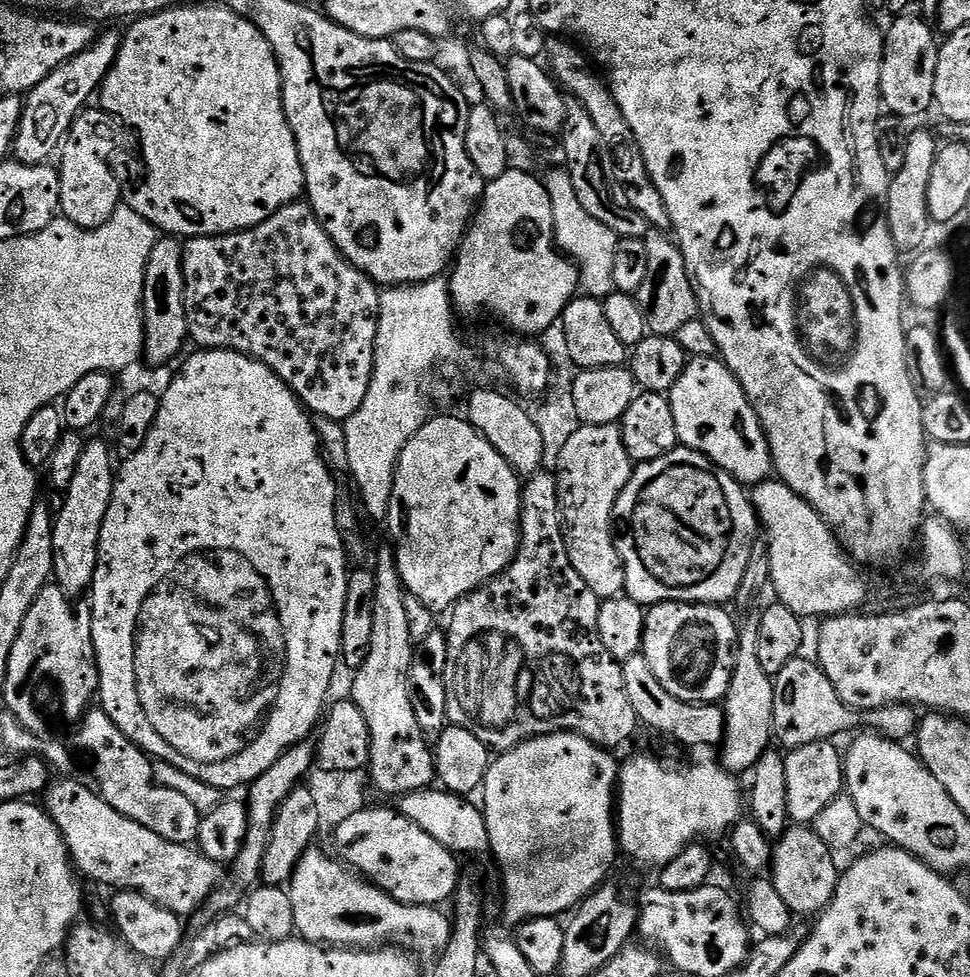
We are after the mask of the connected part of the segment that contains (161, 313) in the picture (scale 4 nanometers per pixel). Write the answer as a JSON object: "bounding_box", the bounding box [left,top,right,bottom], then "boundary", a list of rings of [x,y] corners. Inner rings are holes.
{"bounding_box":[144,238,189,364],"boundary":[[[176,238],[157,239],[146,262],[144,289],[144,355],[152,364],[168,364],[189,343],[186,318],[186,278],[184,277],[184,244]]]}

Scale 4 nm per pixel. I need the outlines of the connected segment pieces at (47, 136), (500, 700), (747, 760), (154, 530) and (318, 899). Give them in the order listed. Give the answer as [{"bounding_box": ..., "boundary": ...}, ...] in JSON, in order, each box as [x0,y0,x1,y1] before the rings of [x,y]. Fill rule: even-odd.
[{"bounding_box":[14,31,121,164],"boundary":[[[101,31],[94,43],[82,50],[82,54],[62,62],[58,70],[50,70],[50,74],[46,74],[46,78],[42,78],[42,82],[38,82],[38,86],[27,93],[14,145],[14,156],[19,163],[47,164],[59,153],[76,115],[89,107],[91,100],[88,99],[91,96],[93,99],[99,93],[106,74],[110,74],[118,58],[121,39],[119,31]]]},{"bounding_box":[446,470,638,754],"boundary":[[[541,470],[527,477],[520,493],[520,545],[510,566],[492,580],[487,580],[480,588],[468,596],[463,596],[451,609],[452,621],[446,627],[448,637],[448,657],[446,658],[446,710],[448,723],[451,727],[470,730],[470,734],[482,738],[482,742],[493,753],[501,754],[532,740],[538,736],[548,736],[552,733],[571,732],[584,736],[600,748],[616,750],[619,744],[624,744],[638,729],[638,721],[634,714],[634,706],[630,706],[630,698],[626,698],[626,682],[622,682],[622,664],[602,646],[602,638],[598,634],[598,610],[600,599],[582,582],[578,570],[570,562],[570,554],[564,541],[564,525],[560,515],[560,495],[556,485],[555,475],[551,471]]]},{"bounding_box":[719,614,776,774],"boundary":[[[753,614],[745,624],[738,628],[736,641],[736,661],[730,678],[728,692],[724,695],[724,743],[719,749],[719,763],[726,771],[733,774],[751,773],[758,758],[773,747],[776,719],[774,718],[773,677],[762,670],[762,661],[758,658],[759,615]]]},{"bounding_box":[90,348,350,794],"boundary":[[[209,348],[193,353],[185,362],[184,369],[169,382],[168,389],[162,392],[158,418],[150,430],[150,438],[146,438],[146,442],[142,442],[142,450],[123,461],[116,472],[110,510],[106,510],[106,522],[102,522],[102,534],[98,542],[98,566],[94,570],[90,589],[92,641],[100,683],[98,706],[110,718],[110,722],[114,722],[114,726],[118,726],[118,730],[122,730],[122,734],[126,734],[126,738],[130,738],[130,742],[134,742],[134,746],[151,756],[153,761],[170,762],[170,766],[178,766],[178,770],[190,774],[190,778],[198,778],[198,782],[206,782],[206,786],[214,786],[222,794],[228,794],[231,793],[228,792],[231,788],[252,785],[278,758],[282,758],[285,751],[309,739],[313,735],[312,731],[317,731],[329,703],[328,691],[331,690],[332,679],[336,676],[336,664],[338,668],[341,663],[342,614],[346,610],[350,567],[343,552],[342,528],[336,525],[336,480],[320,457],[320,440],[316,437],[315,426],[312,425],[313,417],[300,403],[300,399],[290,391],[282,378],[278,378],[278,374],[274,374],[274,370],[270,370],[252,356],[229,352],[226,348]],[[272,600],[276,603],[277,614],[280,615],[281,629],[278,628],[276,619],[261,618],[267,614]],[[159,700],[171,702],[175,708],[186,710],[200,718],[200,734],[226,736],[210,736],[210,748],[174,750],[174,746],[170,746],[170,742],[166,742],[166,738],[162,738],[162,734],[154,730],[150,718],[146,718],[146,710],[142,710],[142,706],[155,706]],[[275,700],[276,709],[265,722],[264,732],[258,733],[256,741],[244,748],[242,740],[259,726]]]},{"bounding_box":[287,846,452,953],"boundary":[[[319,846],[308,848],[287,889],[293,902],[295,931],[303,939],[321,946],[367,950],[387,945],[404,932],[417,953],[443,953],[451,942],[452,922],[445,913],[444,916],[440,913],[439,907],[400,904],[332,856],[327,856]]]}]

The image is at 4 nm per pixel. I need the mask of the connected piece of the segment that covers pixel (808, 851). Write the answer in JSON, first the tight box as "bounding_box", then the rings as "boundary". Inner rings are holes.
{"bounding_box":[770,826,842,917],"boundary":[[[792,826],[783,836],[775,841],[772,849],[770,879],[782,901],[797,917],[812,916],[824,911],[829,902],[836,896],[836,883],[840,881],[842,872],[836,869],[833,849],[818,838],[818,834],[810,826]]]}

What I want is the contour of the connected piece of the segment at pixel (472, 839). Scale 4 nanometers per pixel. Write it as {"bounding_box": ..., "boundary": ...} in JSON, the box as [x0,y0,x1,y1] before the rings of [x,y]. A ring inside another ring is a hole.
{"bounding_box":[398,786,489,857],"boundary":[[[429,786],[419,792],[407,792],[405,796],[399,797],[398,811],[401,816],[410,818],[414,826],[426,830],[426,834],[430,834],[434,842],[442,842],[442,846],[461,857],[476,856],[479,852],[489,851],[487,818],[477,805],[475,808],[468,800],[471,799],[449,792],[443,787]]]}

